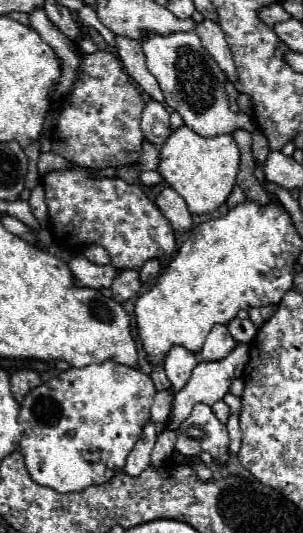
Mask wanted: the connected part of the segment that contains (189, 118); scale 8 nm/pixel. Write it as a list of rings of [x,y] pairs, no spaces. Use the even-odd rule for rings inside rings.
[[[145,32],[145,36],[141,38],[141,46],[147,58],[147,68],[157,78],[165,102],[181,114],[183,122],[193,132],[201,136],[217,136],[217,134],[233,134],[235,130],[253,132],[257,128],[251,116],[231,112],[229,96],[225,92],[227,76],[203,48],[197,32],[173,32],[167,36]]]

